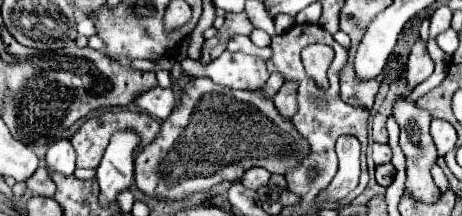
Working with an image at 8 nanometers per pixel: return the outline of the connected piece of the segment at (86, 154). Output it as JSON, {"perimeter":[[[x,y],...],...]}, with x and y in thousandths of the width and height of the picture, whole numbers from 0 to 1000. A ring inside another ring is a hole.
{"perimeter":[[[229,509],[225,528],[186,556],[152,648],[165,704],[165,778],[208,778],[242,611],[268,593],[299,602],[307,639],[307,694],[329,657],[329,630],[342,620],[346,574],[329,537],[286,509]]]}

